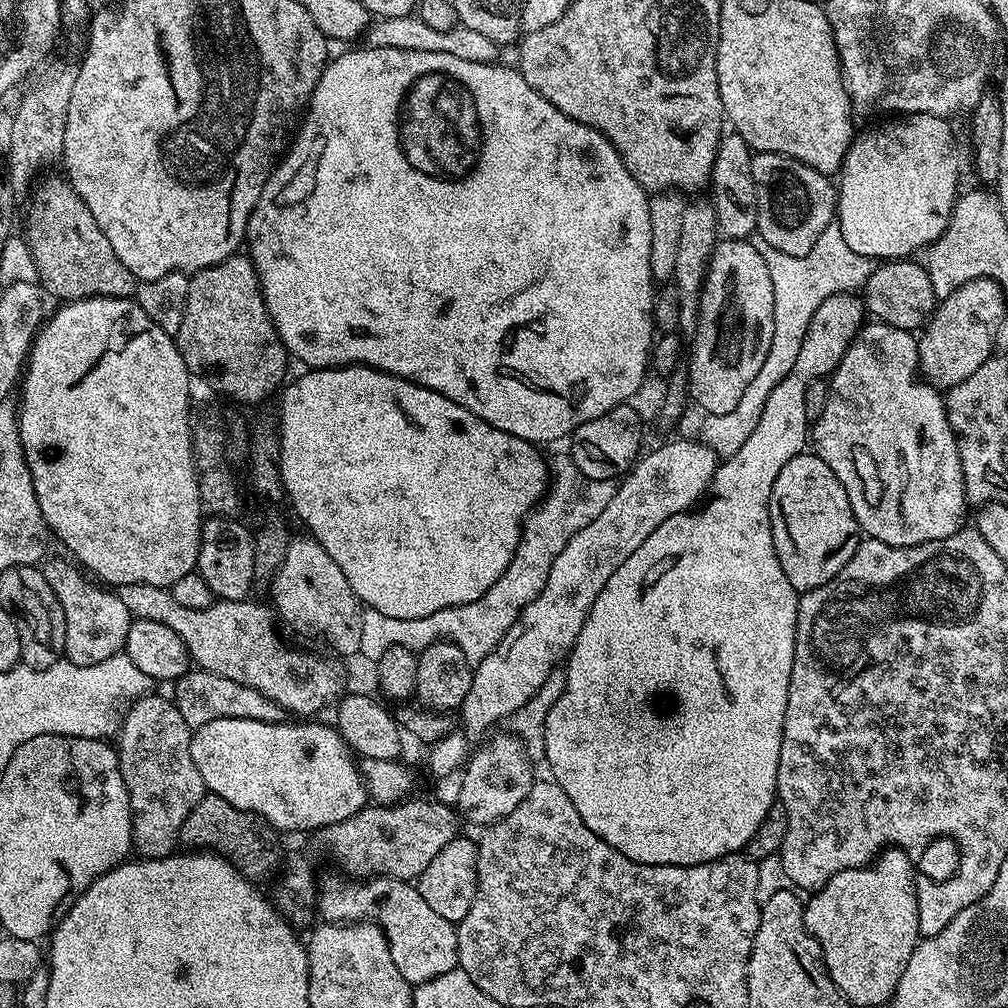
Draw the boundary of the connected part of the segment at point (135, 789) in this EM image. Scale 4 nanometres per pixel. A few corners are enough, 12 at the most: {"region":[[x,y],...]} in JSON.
{"region":[[149,694],[118,724],[137,857],[177,851],[206,789],[193,729]]}

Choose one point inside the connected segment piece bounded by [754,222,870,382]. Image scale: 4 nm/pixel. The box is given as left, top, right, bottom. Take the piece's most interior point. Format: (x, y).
(800, 284)

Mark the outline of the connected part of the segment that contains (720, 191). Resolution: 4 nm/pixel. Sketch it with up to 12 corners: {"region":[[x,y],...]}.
{"region":[[728,130],[718,142],[710,193],[717,231],[757,231],[754,149]]}

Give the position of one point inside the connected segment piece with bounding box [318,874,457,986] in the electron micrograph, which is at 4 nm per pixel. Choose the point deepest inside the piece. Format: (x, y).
(423, 944)

